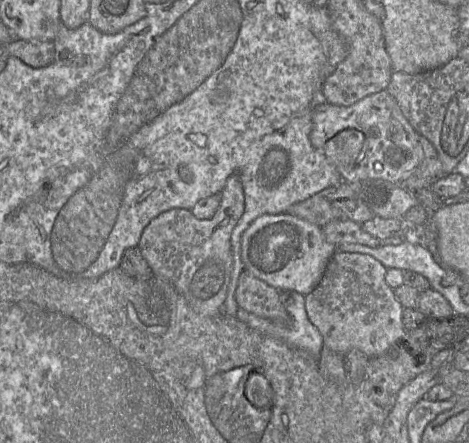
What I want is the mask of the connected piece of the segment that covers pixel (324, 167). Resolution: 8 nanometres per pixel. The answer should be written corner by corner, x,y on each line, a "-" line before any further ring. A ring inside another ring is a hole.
299,111
299,119
295,121
282,121
281,129
266,133
264,138
257,137
250,139
248,144
248,154
241,153
241,158
234,160
236,168
227,173
227,178
238,173
241,179
244,194
244,212
231,233
231,250
233,256
233,268
228,286
223,313
226,315
237,315
238,304
235,299
235,292
238,279
244,270
241,259
242,235
249,225
259,216
268,214
281,214
299,202
302,202
314,194
331,186
338,185
342,178
335,167
326,159
324,154
314,148
310,142
310,132
312,130
313,111
-
273,148
283,149
289,159
289,168
285,177
273,187
264,187
258,181
258,171
266,153

